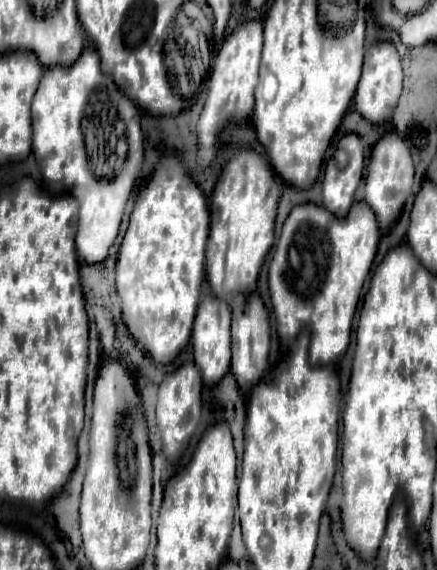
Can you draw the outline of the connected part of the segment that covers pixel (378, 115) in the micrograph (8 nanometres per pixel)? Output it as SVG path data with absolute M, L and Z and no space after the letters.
M377 41L369 47L365 47L365 59L363 59L363 73L355 91L355 109L369 121L369 123L383 123L391 117L391 109L397 105L397 99L403 91L401 81L405 81L405 69L401 63L401 57L395 49L393 41Z

